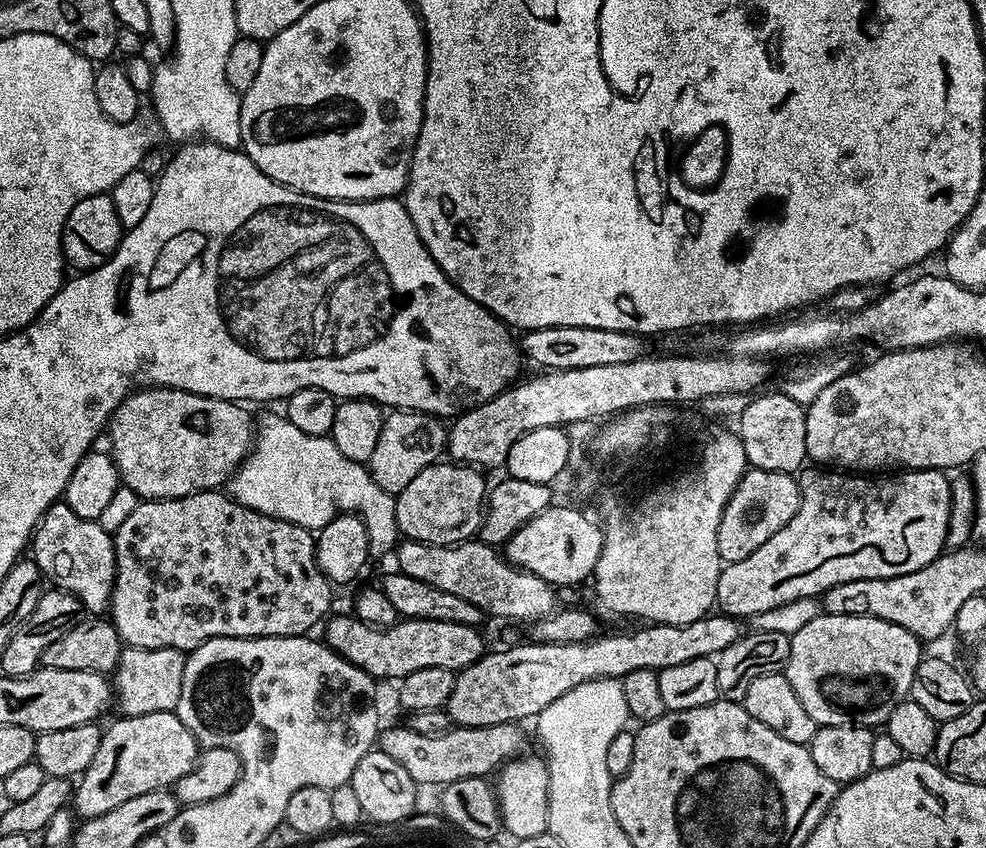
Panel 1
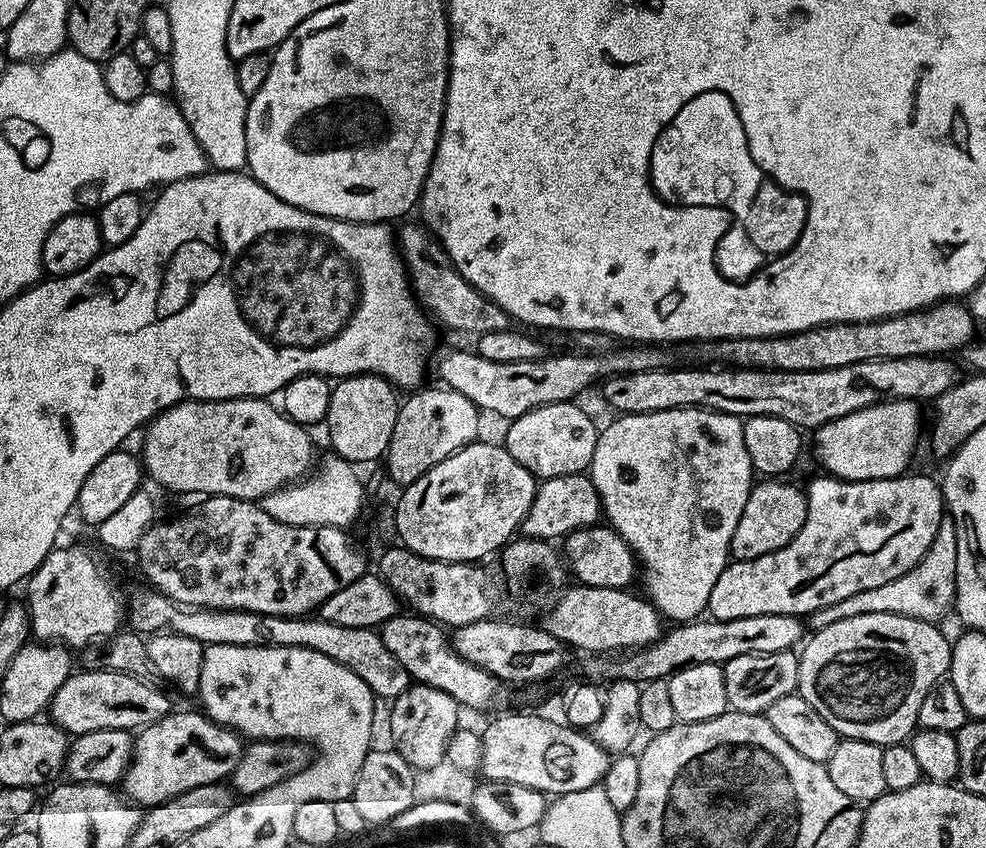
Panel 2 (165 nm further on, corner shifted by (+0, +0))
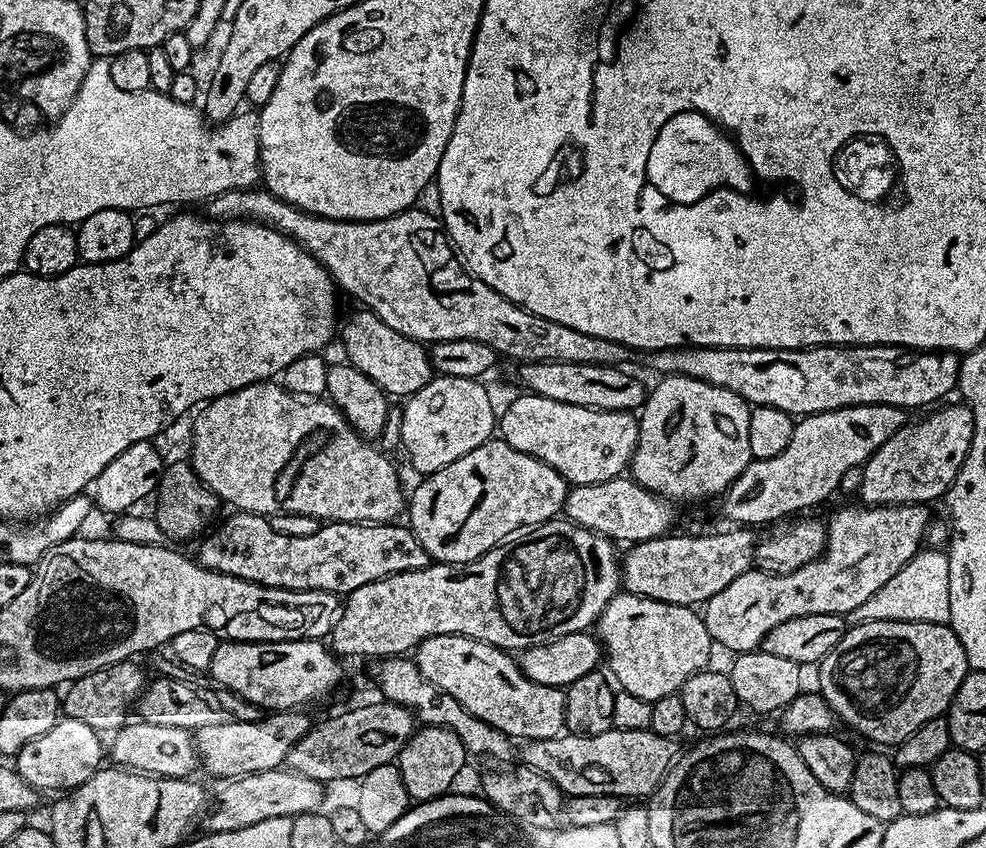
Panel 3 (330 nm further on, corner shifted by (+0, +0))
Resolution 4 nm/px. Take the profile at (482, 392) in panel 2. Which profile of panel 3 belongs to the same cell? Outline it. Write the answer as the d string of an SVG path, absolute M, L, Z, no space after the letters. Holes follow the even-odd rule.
M359 310L348 321L343 321L338 332L338 340L344 343L347 363L361 371L366 378L376 383L381 391L389 397L413 396L422 386L426 386L434 378L432 357L429 349L421 341L406 338L406 334L398 334L398 330L390 330L382 318L373 312Z

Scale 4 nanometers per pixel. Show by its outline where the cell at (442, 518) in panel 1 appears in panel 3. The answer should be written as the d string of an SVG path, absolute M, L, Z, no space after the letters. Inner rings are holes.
M502 438L486 441L470 450L470 454L458 458L458 462L450 462L450 466L442 470L429 472L421 480L424 481L413 492L411 489L406 504L407 523L429 557L441 564L469 564L496 545L503 544L513 534L557 519L563 513L570 487L558 470L546 466L546 462L530 454L522 454L522 450L514 450L514 446Z

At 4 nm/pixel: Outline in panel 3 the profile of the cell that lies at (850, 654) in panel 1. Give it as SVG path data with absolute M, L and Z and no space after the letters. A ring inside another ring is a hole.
M879 620L878 622L866 622L865 624L853 623L847 629L842 638L842 642L838 642L838 646L834 646L834 650L830 650L830 654L826 654L818 662L820 668L820 688L819 695L824 697L830 707L832 707L833 717L837 721L840 720L844 724L849 724L854 731L860 736L865 736L868 740L873 740L876 746L895 746L902 743L906 738L910 738L910 734L914 734L914 730L918 730L918 726L922 726L931 720L941 719L947 713L948 707L952 705L954 694L958 694L958 686L962 686L962 682L966 678L966 674L970 671L968 659L966 658L966 650L962 646L962 642L958 642L958 634L954 634L954 630L948 624L935 624L934 622L926 622L925 620Z

